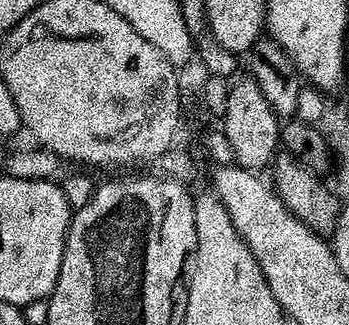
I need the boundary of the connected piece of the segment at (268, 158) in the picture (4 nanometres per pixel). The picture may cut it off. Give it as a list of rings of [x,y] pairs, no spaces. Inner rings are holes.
[[[249,77],[235,78],[230,83],[228,109],[220,117],[220,130],[227,135],[228,143],[234,154],[233,162],[245,171],[261,172],[261,167],[269,168],[280,149],[280,117],[268,105],[260,85]]]

